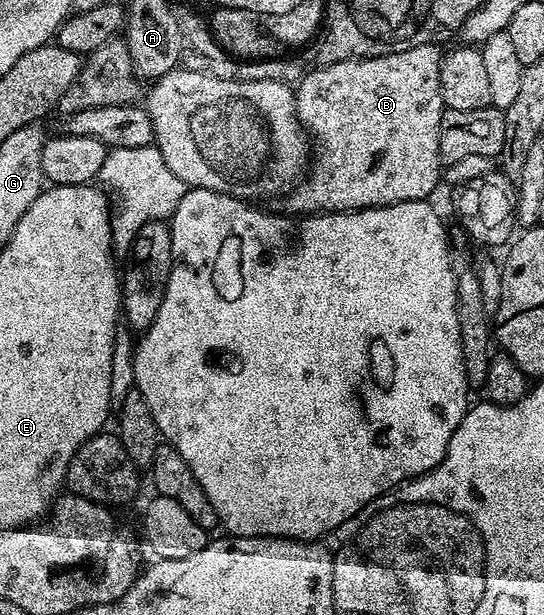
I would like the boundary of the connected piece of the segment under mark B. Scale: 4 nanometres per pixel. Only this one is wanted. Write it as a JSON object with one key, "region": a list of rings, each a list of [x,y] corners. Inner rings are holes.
{"region":[[[426,44],[384,56],[323,64],[299,88],[297,84],[299,123],[323,143],[323,149],[306,175],[282,197],[282,211],[301,217],[427,200],[439,180],[441,184],[439,135],[445,109],[439,74],[443,58],[440,45]]]}

